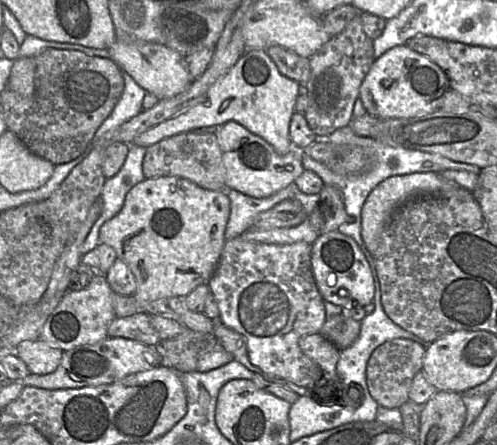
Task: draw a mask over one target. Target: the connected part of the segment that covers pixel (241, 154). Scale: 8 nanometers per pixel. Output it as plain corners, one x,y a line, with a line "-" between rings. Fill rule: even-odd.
234,121
217,128
215,135
222,152
226,189
266,198
294,183
304,171
301,148
293,146
286,154
279,155
264,139

